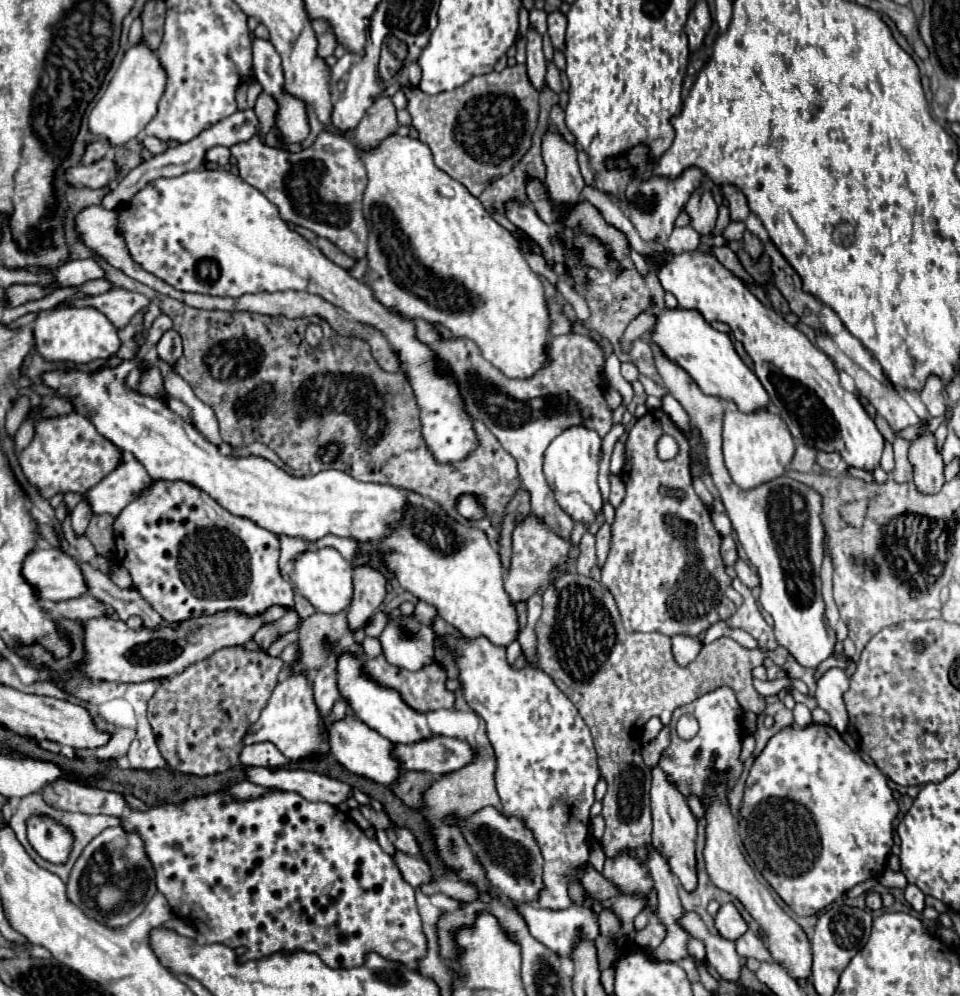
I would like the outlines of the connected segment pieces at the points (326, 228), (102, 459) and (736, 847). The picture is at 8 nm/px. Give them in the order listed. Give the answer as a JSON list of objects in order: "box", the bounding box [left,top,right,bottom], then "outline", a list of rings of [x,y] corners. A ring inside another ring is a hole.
[{"box":[230,131,368,261],"outline":[[[322,131],[312,147],[300,153],[290,153],[286,149],[266,145],[260,139],[260,133],[256,133],[252,139],[232,145],[230,151],[238,161],[240,177],[272,201],[284,221],[306,227],[318,237],[330,239],[340,251],[356,261],[366,257],[368,227],[362,215],[362,195],[368,185],[368,177],[350,139]]]},{"box":[18,411,122,499],"outline":[[[76,411],[58,415],[56,419],[38,417],[34,427],[36,435],[32,443],[18,455],[18,463],[28,483],[34,485],[44,499],[70,491],[84,495],[122,463],[122,451],[114,443],[104,439],[96,431],[96,427],[92,427],[92,423]]]},{"box":[704,785,812,979],"outline":[[[724,785],[722,787],[708,787],[706,801],[710,801],[710,807],[706,811],[706,821],[708,821],[708,829],[706,829],[706,847],[704,847],[704,859],[706,859],[706,871],[712,879],[712,883],[716,887],[720,887],[722,891],[728,891],[730,895],[734,895],[736,899],[742,901],[742,905],[748,909],[748,913],[760,923],[760,927],[766,933],[766,943],[768,949],[774,957],[774,961],[778,961],[782,967],[786,967],[792,977],[796,979],[806,979],[810,977],[810,967],[812,967],[812,955],[810,955],[810,943],[808,937],[804,935],[802,927],[790,917],[786,915],[780,905],[776,903],[772,897],[771,887],[762,885],[756,879],[756,873],[748,865],[748,861],[744,859],[741,852],[741,841],[737,832],[737,822],[726,801],[724,801]]]}]

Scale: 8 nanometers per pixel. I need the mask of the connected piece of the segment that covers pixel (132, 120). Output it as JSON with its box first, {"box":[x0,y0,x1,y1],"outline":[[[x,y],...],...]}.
{"box":[88,43,166,145],"outline":[[[142,43],[130,47],[124,53],[124,59],[116,69],[106,93],[100,97],[100,101],[94,105],[94,109],[88,115],[90,133],[94,137],[108,139],[110,145],[124,145],[130,139],[136,139],[140,131],[156,115],[156,105],[164,93],[164,85],[166,85],[166,73],[156,53],[144,47]]]}

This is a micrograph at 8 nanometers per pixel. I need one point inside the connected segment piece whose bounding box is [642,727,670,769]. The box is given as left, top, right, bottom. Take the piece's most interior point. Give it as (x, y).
(650, 753)

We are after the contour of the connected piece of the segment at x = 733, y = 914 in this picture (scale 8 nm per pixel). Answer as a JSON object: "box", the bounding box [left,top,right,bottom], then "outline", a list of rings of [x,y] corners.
{"box":[716,903,748,941],"outline":[[[726,903],[716,915],[716,929],[724,939],[736,941],[740,935],[744,935],[744,931],[748,931],[748,923],[742,919],[734,903]]]}

